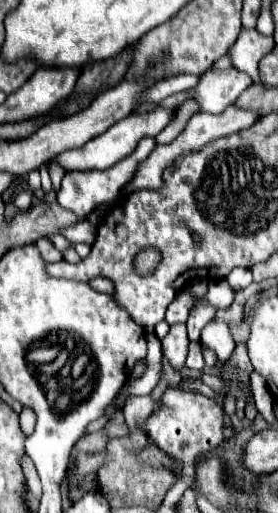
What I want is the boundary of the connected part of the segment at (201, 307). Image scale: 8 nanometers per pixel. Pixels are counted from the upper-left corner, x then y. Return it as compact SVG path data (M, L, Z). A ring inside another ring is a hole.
M204 299L196 301L194 307L190 309L190 315L188 315L188 321L186 321L188 339L200 341L202 330L214 319L214 315L216 315L216 307L212 307Z

